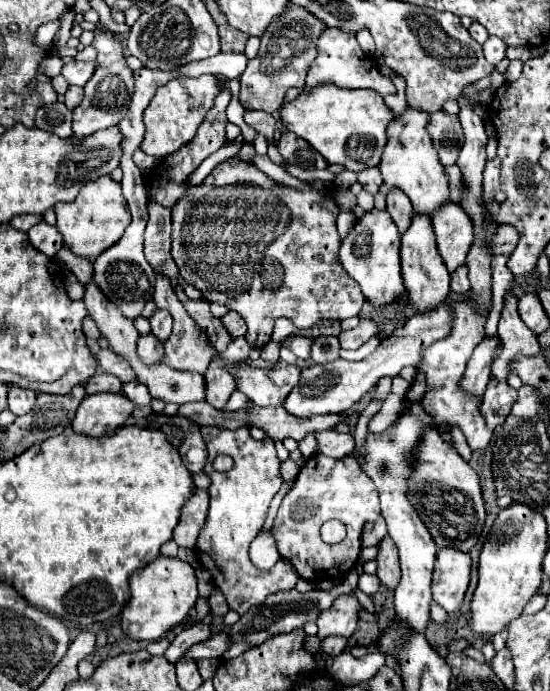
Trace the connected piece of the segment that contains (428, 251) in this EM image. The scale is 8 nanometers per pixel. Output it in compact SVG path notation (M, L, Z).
M417 213L411 221L411 227L401 237L401 275L407 291L407 301L419 313L435 309L449 295L449 271L443 265L439 251L435 249L435 235L431 229L431 221L427 221L427 217L419 217Z

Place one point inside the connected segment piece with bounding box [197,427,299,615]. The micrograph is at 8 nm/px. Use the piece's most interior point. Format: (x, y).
(240, 498)

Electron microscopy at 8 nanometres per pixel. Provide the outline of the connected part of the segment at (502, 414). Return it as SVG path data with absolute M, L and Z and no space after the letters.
M491 377L481 403L481 417L485 419L487 429L493 431L497 425L505 421L515 399L517 399L517 391L513 387L509 387L507 383L499 383L495 381L495 377Z

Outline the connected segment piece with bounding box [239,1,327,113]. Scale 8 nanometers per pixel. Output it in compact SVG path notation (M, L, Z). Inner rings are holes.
M287 3L285 13L281 17L275 17L261 35L261 47L259 53L247 63L247 69L239 77L241 81L241 105L249 109L259 109L265 113L279 111L279 105L283 103L283 95L287 89L297 87L301 89L305 85L305 75L311 63L317 57L317 39L327 29L327 25L315 17L313 13L307 13L305 7ZM289 41L301 41L301 43L289 43Z

